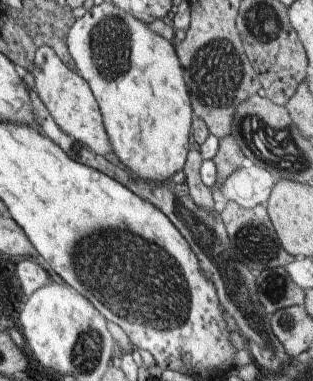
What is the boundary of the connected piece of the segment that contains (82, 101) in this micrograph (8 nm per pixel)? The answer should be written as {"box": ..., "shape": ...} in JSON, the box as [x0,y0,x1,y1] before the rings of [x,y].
{"box":[32,45,113,157],"shape":[[[45,45],[36,49],[34,63],[35,69],[32,74],[35,78],[36,93],[47,106],[55,123],[65,133],[77,139],[97,155],[105,157],[113,153],[109,135],[105,131],[102,113],[89,83],[78,73],[71,71],[51,46]]]}

